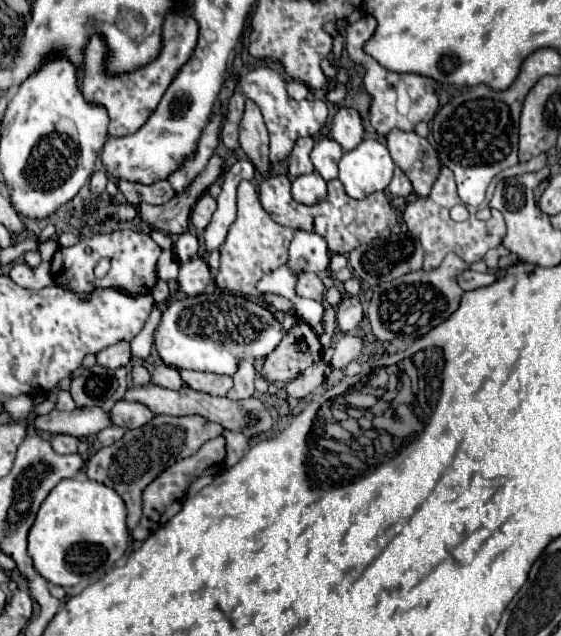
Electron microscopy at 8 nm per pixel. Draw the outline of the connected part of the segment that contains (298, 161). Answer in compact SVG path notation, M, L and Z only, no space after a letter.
M306 137L306 139L300 139L300 143L294 145L292 149L292 155L290 155L290 177L298 177L298 175L304 175L304 173L312 173L314 171L314 165L310 161L310 151L314 147L314 139L312 137Z

